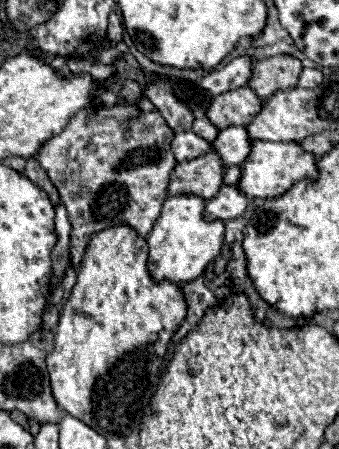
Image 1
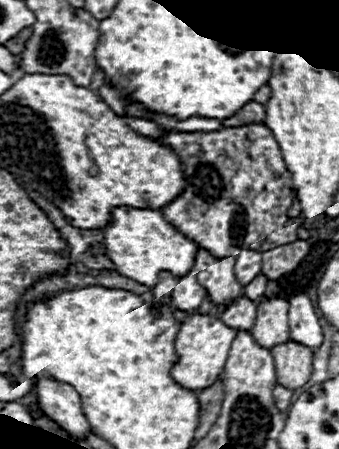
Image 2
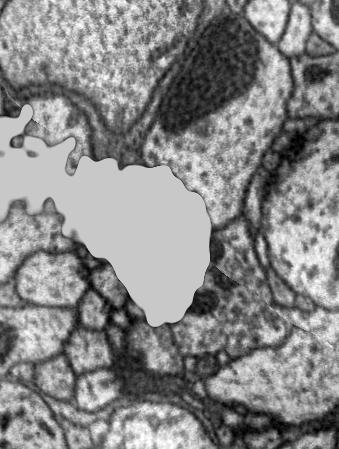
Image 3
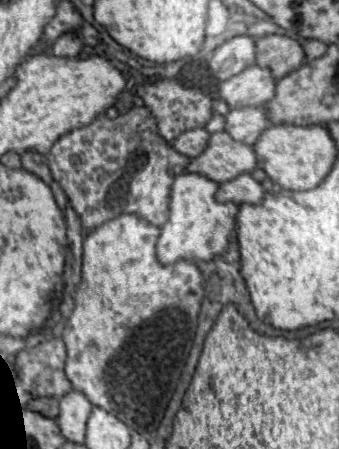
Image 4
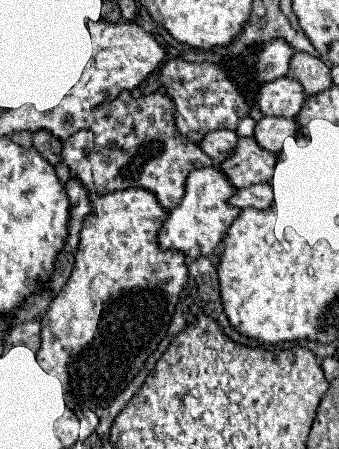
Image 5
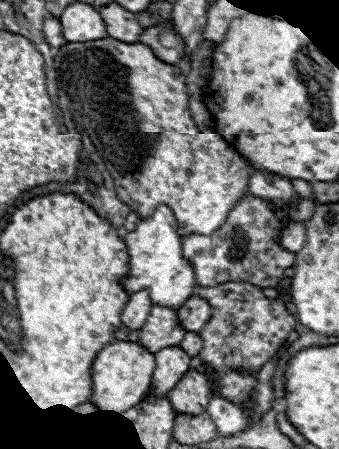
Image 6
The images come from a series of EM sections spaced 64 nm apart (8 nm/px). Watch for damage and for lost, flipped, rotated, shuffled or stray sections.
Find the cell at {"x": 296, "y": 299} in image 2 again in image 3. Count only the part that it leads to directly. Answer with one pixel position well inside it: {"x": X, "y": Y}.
{"x": 92, "y": 391}

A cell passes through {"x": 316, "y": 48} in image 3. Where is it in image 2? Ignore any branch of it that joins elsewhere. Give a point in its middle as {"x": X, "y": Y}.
{"x": 15, "y": 45}

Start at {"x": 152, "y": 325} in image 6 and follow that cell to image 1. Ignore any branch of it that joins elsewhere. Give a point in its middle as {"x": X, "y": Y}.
{"x": 202, "y": 177}

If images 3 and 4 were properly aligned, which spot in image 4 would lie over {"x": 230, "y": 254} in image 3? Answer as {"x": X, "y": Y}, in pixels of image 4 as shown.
{"x": 92, "y": 201}

